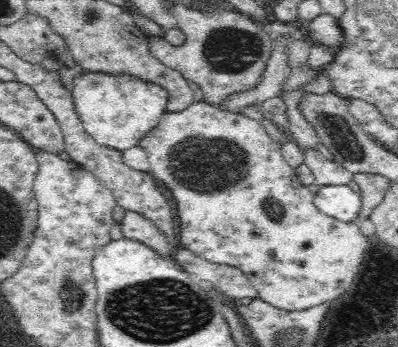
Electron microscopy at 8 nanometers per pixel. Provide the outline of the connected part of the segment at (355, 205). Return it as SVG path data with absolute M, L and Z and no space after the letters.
M321 184L312 195L314 206L324 214L344 222L358 221L360 194L347 184Z

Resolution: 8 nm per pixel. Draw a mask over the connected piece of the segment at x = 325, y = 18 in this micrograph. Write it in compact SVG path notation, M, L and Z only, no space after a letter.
M323 13L306 22L304 35L315 46L323 48L332 58L340 48L344 48L345 38L339 20Z

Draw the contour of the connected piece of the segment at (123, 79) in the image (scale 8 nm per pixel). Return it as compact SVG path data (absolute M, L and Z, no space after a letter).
M85 72L73 80L71 94L77 119L84 132L96 144L118 151L139 146L140 139L166 109L164 93L158 87L124 74L112 76Z

